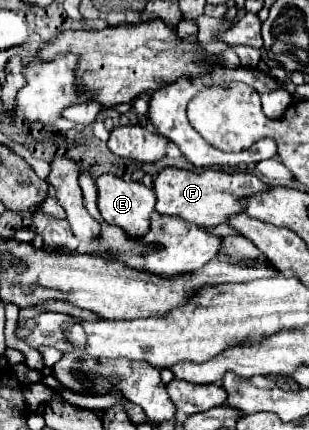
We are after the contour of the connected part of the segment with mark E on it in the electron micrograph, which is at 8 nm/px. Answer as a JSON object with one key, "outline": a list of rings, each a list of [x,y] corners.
{"outline":[[[102,175],[96,179],[98,185],[98,211],[110,225],[120,227],[130,237],[142,237],[150,229],[150,213],[154,211],[154,191],[136,181],[124,181],[116,175]]]}

